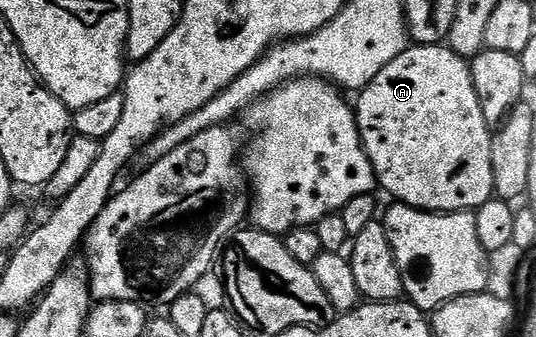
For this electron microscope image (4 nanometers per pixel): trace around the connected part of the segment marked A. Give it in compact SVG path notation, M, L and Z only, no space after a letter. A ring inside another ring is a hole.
M445 44L441 45L414 45L408 47L392 63L372 79L366 88L357 94L356 116L358 130L362 136L362 145L366 148L368 159L378 176L378 184L394 196L395 202L410 205L414 209L426 209L429 213L460 213L463 211L477 211L484 203L488 203L495 196L494 176L492 175L492 136L491 126L486 124L484 111L480 111L480 99L476 95L476 87L472 83L472 75L467 58L456 55Z

